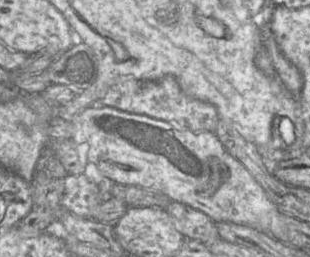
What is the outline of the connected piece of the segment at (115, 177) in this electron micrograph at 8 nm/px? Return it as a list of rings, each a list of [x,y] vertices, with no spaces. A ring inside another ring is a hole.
[[[114,107],[87,108],[71,119],[71,140],[89,146],[87,159],[114,183],[135,185],[167,195],[171,201],[191,206],[205,213],[215,223],[232,222],[269,233],[273,220],[281,212],[269,199],[264,188],[236,158],[230,155],[214,132],[193,132],[170,122]]]

